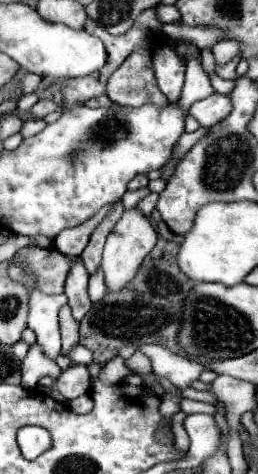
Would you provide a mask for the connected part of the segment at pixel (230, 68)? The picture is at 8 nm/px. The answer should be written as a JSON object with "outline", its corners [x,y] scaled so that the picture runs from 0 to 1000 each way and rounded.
{"outline":[[[911,118],[884,133],[876,133],[860,139],[841,139],[837,156],[872,169],[915,167],[919,165],[915,143],[930,129],[934,129],[934,122],[926,118]]]}

